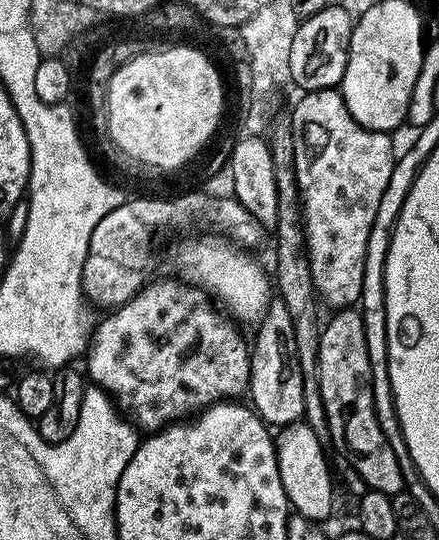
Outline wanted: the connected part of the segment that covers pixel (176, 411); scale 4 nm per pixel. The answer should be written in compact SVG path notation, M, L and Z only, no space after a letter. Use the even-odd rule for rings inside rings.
M182 279L155 280L148 280L139 292L123 305L112 308L108 312L111 314L94 326L85 354L86 376L90 380L92 377L95 380L92 382L114 399L140 430L147 429L143 431L166 429L202 413L210 405L238 398L238 393L248 388L251 379L249 345L239 334L240 326L226 312L220 311L198 285Z

